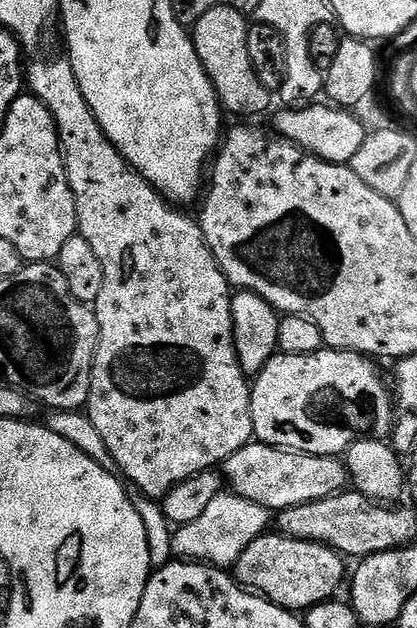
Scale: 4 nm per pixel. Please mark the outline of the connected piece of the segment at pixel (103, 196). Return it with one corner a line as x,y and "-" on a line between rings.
69,59
38,60
28,68
28,88
33,96
52,114
58,131
58,141
62,144
62,151
66,157
66,173
68,182
72,186
72,194
76,198
76,218
78,219
77,235
86,239
88,246
100,258
100,266
104,266
104,287
100,289
100,298
94,305
94,315
98,317
98,349
92,370
90,383
90,402
88,415
92,426
96,426
100,438
104,438
104,446
108,446
108,454
112,454
114,468
131,485
138,487
141,495
151,498
161,498
177,486
193,476
202,472
217,469
236,450
254,440
254,427
252,426
252,406
250,405
251,381
248,373
242,369
234,345
234,319
232,318
232,285
227,282
226,275
220,270
212,250
206,245
202,233
202,225
197,219
185,216
185,211
179,210
169,200
164,199
160,193
133,168
126,159
112,146
112,142
100,130
88,102
84,102
84,94
80,94
80,82
76,82
76,74
72,70

